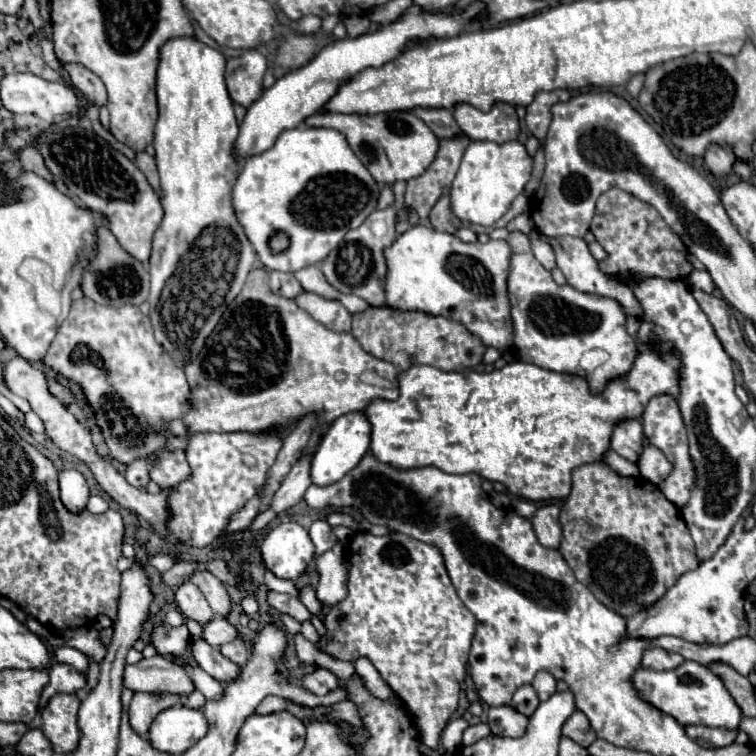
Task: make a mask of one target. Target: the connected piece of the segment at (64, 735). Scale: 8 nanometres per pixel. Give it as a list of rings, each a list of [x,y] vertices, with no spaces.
[[[56,693],[42,709],[42,731],[52,743],[54,753],[66,755],[78,747],[82,731],[78,727],[80,697],[70,693]]]

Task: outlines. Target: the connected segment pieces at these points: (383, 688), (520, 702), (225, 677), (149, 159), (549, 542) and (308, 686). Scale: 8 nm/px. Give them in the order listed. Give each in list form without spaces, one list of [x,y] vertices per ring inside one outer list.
[[[358,657],[352,661],[354,669],[358,675],[362,675],[362,679],[366,681],[366,687],[376,695],[376,697],[382,697],[382,699],[388,699],[392,695],[392,689],[382,681],[378,669],[366,659],[366,657]]]
[[[528,685],[528,687],[522,687],[522,689],[518,689],[518,691],[514,693],[510,707],[514,707],[518,713],[530,717],[530,715],[534,713],[534,709],[538,707],[538,703],[540,703],[540,701],[538,701],[538,695],[536,695],[534,689]]]
[[[192,639],[190,643],[190,653],[196,659],[196,663],[214,679],[218,681],[230,681],[238,675],[238,665],[226,659],[218,647],[208,645],[204,639]]]
[[[136,151],[136,159],[134,163],[138,165],[138,169],[146,175],[148,183],[158,191],[158,171],[156,171],[156,163],[154,163],[154,157],[148,155],[146,151]]]
[[[546,503],[546,505],[538,507],[530,519],[538,541],[552,549],[556,549],[560,545],[560,535],[562,535],[562,529],[558,523],[558,513],[560,513],[560,503]]]
[[[316,669],[312,673],[306,673],[300,677],[300,685],[306,691],[312,691],[314,695],[326,695],[328,691],[338,687],[338,679],[328,669]]]

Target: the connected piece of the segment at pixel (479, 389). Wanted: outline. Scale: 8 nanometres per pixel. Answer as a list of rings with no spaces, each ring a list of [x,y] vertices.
[[[646,345],[646,351],[642,351],[636,361],[632,371],[628,373],[626,379],[618,379],[608,383],[608,387],[604,389],[604,393],[600,395],[590,395],[588,391],[588,383],[582,377],[576,375],[568,375],[568,373],[554,373],[548,369],[542,369],[538,365],[532,363],[524,363],[524,361],[514,361],[508,363],[502,369],[494,369],[492,373],[478,373],[478,371],[442,371],[430,365],[412,365],[408,371],[402,371],[398,375],[398,399],[396,401],[388,401],[388,399],[374,399],[372,403],[368,403],[368,407],[364,409],[366,419],[372,425],[372,443],[370,443],[370,451],[372,455],[386,463],[392,465],[396,469],[420,469],[420,467],[438,467],[444,473],[478,473],[480,477],[488,479],[488,481],[500,481],[504,483],[514,495],[520,495],[524,499],[530,501],[550,501],[550,499],[566,499],[566,495],[570,493],[570,473],[574,467],[580,467],[584,463],[590,461],[600,461],[602,453],[608,449],[610,445],[610,433],[614,423],[618,423],[620,419],[638,419],[642,415],[642,409],[646,407],[646,403],[650,401],[650,397],[658,395],[658,393],[670,393],[670,395],[678,395],[678,355],[656,355],[652,351],[652,345]]]

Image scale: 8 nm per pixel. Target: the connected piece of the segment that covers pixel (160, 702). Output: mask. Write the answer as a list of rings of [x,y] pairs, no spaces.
[[[134,693],[128,715],[130,725],[138,735],[146,735],[152,719],[174,705],[184,705],[188,695],[158,695],[158,693]]]

